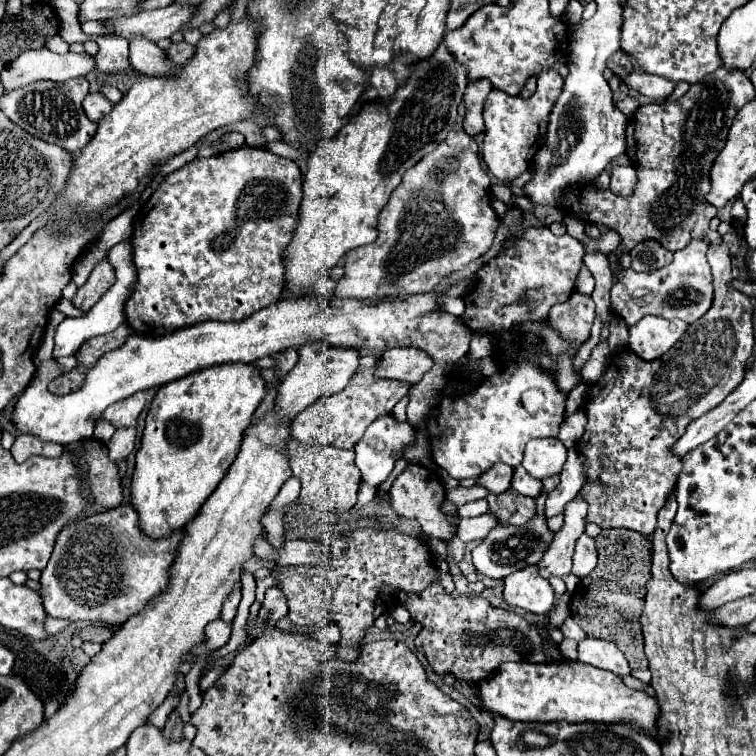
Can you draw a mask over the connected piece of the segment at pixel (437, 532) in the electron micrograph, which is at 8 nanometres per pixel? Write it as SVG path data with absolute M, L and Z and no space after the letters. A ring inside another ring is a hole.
M409 464L403 470L403 474L399 474L395 478L389 494L391 494L391 508L393 508L393 512L397 516L403 516L403 518L409 518L409 520L417 520L421 530L423 530L423 534L437 536L439 540L449 540L453 536L451 524L445 520L443 512L439 510L439 504L445 498L445 488L433 474L431 474L431 482L429 482L427 468L417 466L417 464Z

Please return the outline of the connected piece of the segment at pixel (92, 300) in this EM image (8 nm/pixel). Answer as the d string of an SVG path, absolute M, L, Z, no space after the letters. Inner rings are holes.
M105 258L95 266L89 280L77 290L75 298L71 300L73 306L83 312L89 312L97 304L97 300L113 286L113 282L115 282L115 270L113 270L113 266L109 266L109 262Z

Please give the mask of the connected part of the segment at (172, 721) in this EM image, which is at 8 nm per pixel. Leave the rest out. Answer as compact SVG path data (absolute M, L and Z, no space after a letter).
M173 710L165 722L165 728L163 728L165 736L171 738L171 740L181 740L183 736L183 722L181 722L181 716L177 710Z

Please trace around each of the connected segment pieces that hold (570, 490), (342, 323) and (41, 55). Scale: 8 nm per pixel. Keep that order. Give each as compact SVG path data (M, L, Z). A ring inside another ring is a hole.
M569 448L567 450L567 462L559 474L561 482L555 490L547 494L547 504L545 504L545 516L555 516L561 514L565 504L573 500L579 490L585 484L585 456L579 448Z
M427 292L409 296L409 300L377 302L377 306L365 306L365 302L357 300L323 300L303 296L279 300L241 322L201 322L179 328L161 338L143 338L141 334L131 334L121 348L103 354L97 364L85 372L83 388L67 396L55 396L47 390L47 384L63 374L59 362L47 360L39 364L33 382L29 382L17 400L11 420L21 434L31 434L41 440L67 446L71 442L91 438L95 422L101 418L103 410L119 400L129 398L135 392L159 388L205 366L253 362L291 346L301 348L301 344L311 340L327 340L331 346L369 346L381 350L415 346L431 354L435 366L423 376L419 384L411 386L407 406L407 422L413 428L423 428L443 398L441 390L445 390L451 378L453 364L467 354L471 340L471 330L459 318L441 314L437 310L439 296L441 292Z
M47 48L27 50L1 72L1 86L7 92L23 88L37 80L65 82L77 76L85 76L95 70L95 58L89 54L55 54Z

